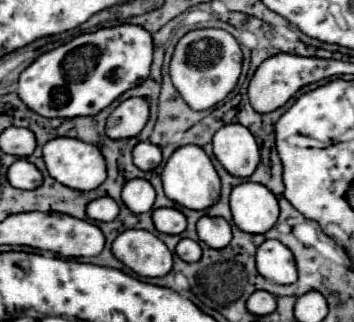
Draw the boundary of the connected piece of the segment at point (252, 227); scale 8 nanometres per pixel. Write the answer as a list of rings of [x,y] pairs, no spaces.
[[[244,182],[230,194],[234,224],[250,234],[268,232],[278,220],[278,200],[262,184]]]

